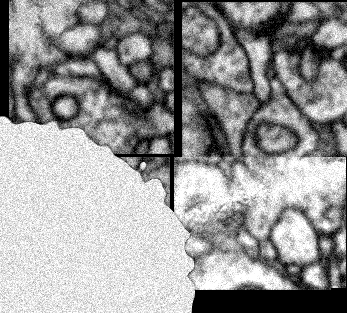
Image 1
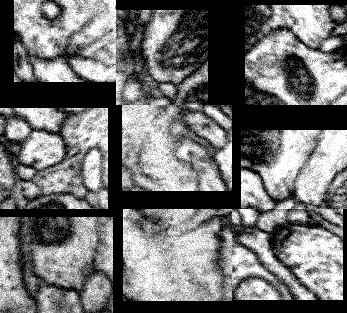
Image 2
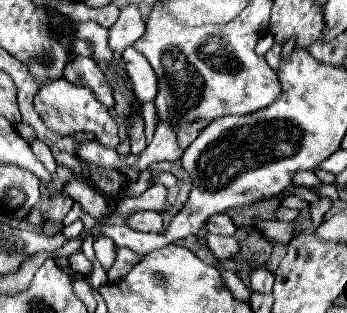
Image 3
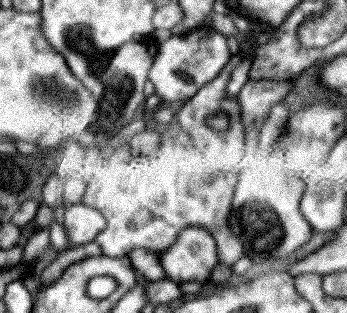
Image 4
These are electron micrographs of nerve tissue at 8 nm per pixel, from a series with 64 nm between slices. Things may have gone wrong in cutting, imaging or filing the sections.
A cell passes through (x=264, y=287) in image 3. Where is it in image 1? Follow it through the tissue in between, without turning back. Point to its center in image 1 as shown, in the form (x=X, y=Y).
(x=169, y=81)

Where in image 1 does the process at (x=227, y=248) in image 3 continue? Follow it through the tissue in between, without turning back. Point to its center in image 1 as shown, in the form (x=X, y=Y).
(x=143, y=73)

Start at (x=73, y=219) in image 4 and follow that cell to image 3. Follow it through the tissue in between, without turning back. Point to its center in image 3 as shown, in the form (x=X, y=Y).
(x=144, y=222)

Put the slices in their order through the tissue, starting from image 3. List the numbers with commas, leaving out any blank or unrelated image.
3, 2, 1, 4

